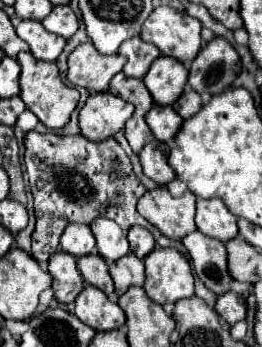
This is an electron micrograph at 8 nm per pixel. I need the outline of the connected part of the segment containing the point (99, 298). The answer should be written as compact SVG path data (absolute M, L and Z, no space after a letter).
M84 287L82 293L76 297L74 305L76 317L94 331L110 331L126 323L126 315L118 307L118 303L112 303L98 287Z

